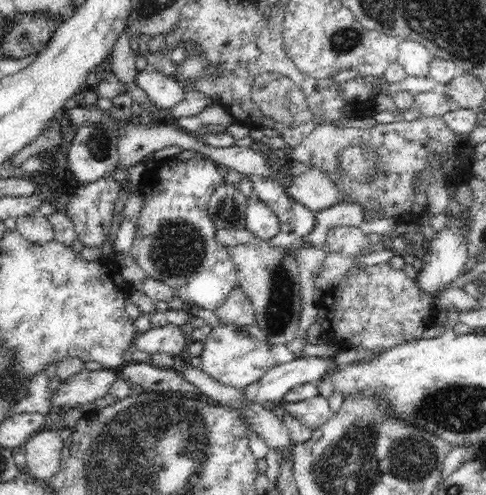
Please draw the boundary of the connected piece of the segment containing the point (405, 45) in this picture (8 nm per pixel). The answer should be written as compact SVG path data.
M405 38L399 40L396 65L402 67L405 76L426 78L432 60L431 52L423 44Z

